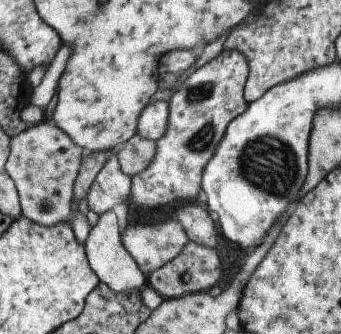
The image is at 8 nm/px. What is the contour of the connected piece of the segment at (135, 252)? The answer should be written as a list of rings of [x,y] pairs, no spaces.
[[[172,220],[162,221],[162,223],[148,223],[148,225],[144,225],[144,223],[128,224],[125,233],[121,235],[121,240],[128,253],[132,254],[134,261],[146,275],[174,259],[189,241],[182,224]]]

